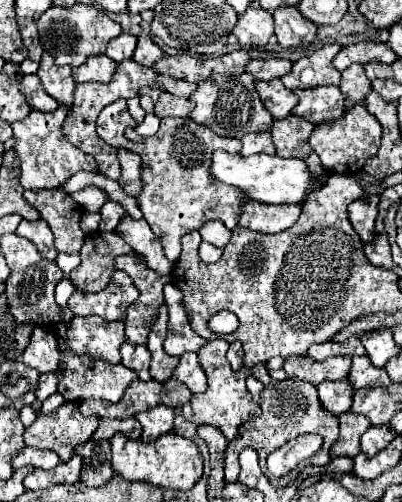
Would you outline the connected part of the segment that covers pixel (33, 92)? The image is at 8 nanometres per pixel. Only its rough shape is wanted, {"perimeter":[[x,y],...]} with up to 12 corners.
{"perimeter":[[24,75],[20,91],[32,109],[54,111],[38,75]]}

